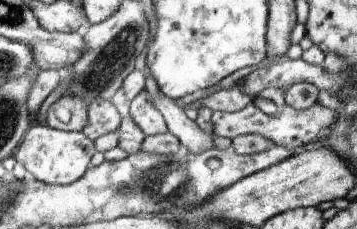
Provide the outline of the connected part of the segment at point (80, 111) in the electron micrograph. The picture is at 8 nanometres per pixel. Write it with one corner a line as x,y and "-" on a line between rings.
64,94
50,106
46,124
63,131
82,131
88,118
88,107
85,100

